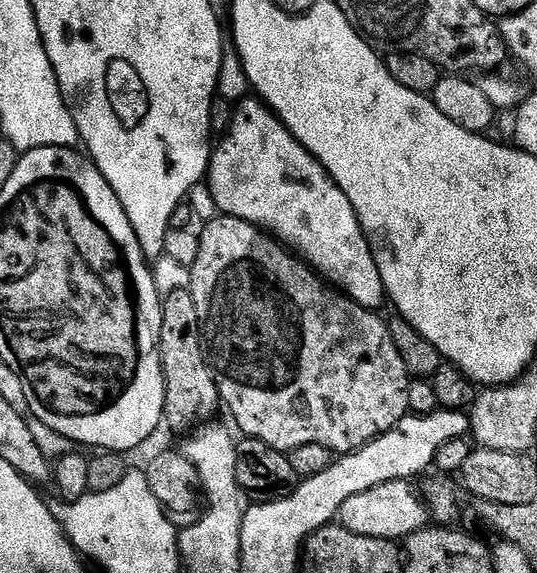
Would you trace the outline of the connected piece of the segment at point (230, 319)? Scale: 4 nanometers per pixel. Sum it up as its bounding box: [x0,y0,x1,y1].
[188,214,411,453]

